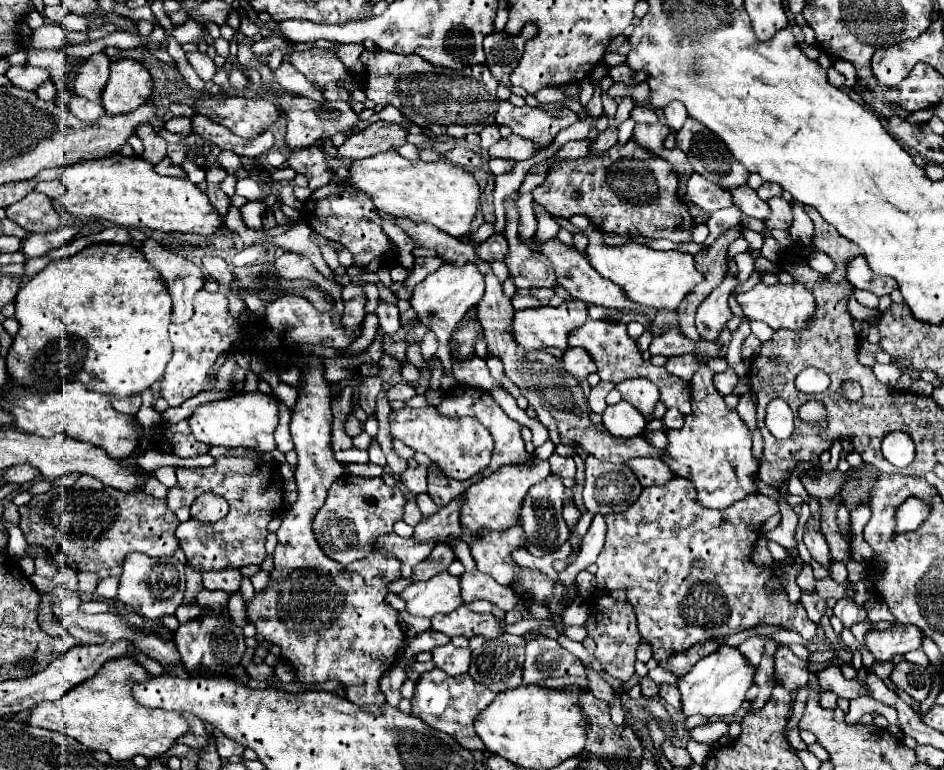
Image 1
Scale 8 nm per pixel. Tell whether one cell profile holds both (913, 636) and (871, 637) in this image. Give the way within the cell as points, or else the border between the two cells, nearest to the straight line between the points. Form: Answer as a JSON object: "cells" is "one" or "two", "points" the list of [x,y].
{"cells":"one","points":[[899,647]]}

